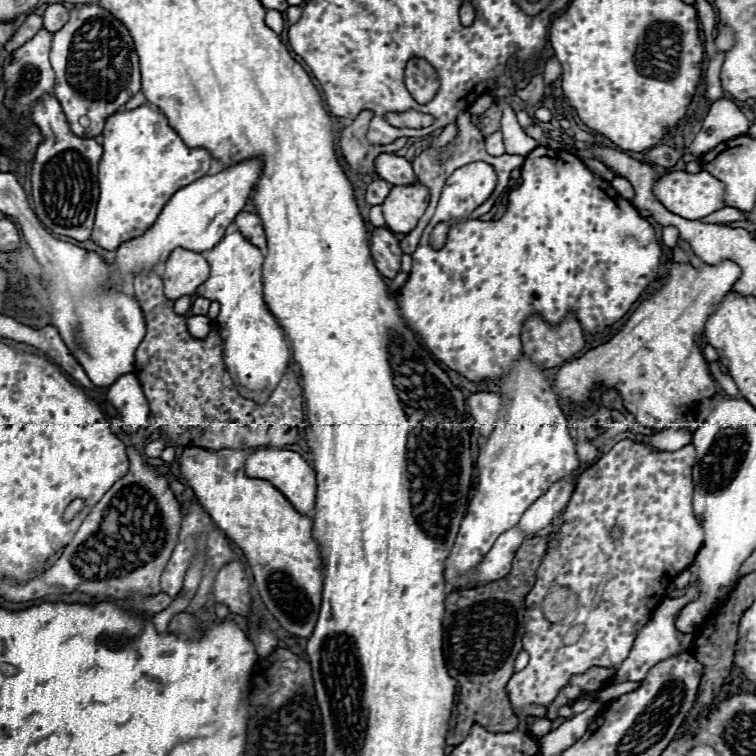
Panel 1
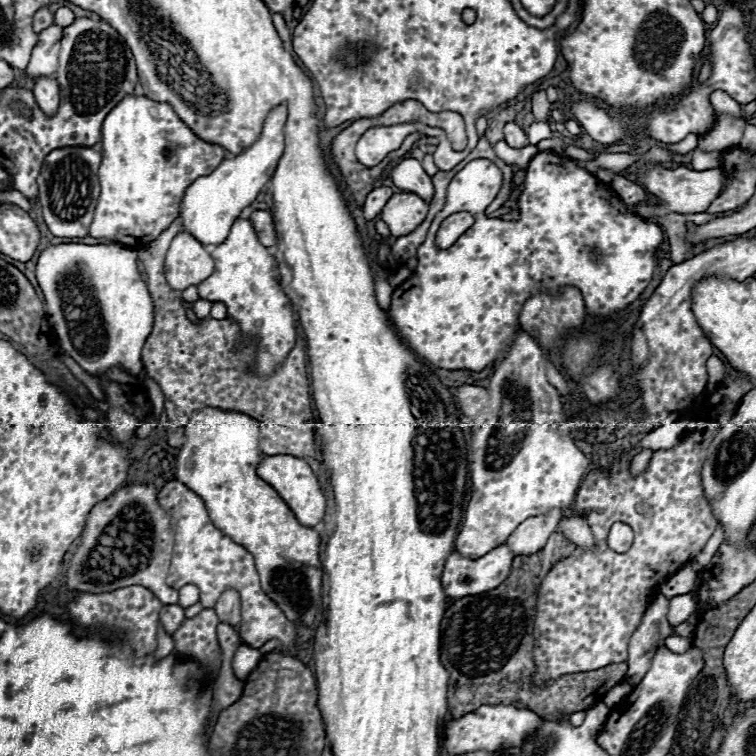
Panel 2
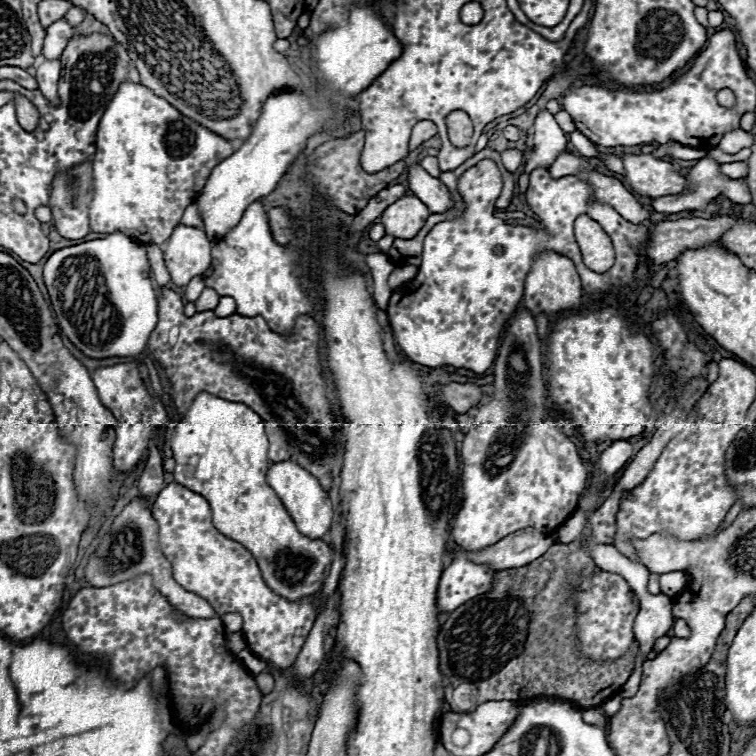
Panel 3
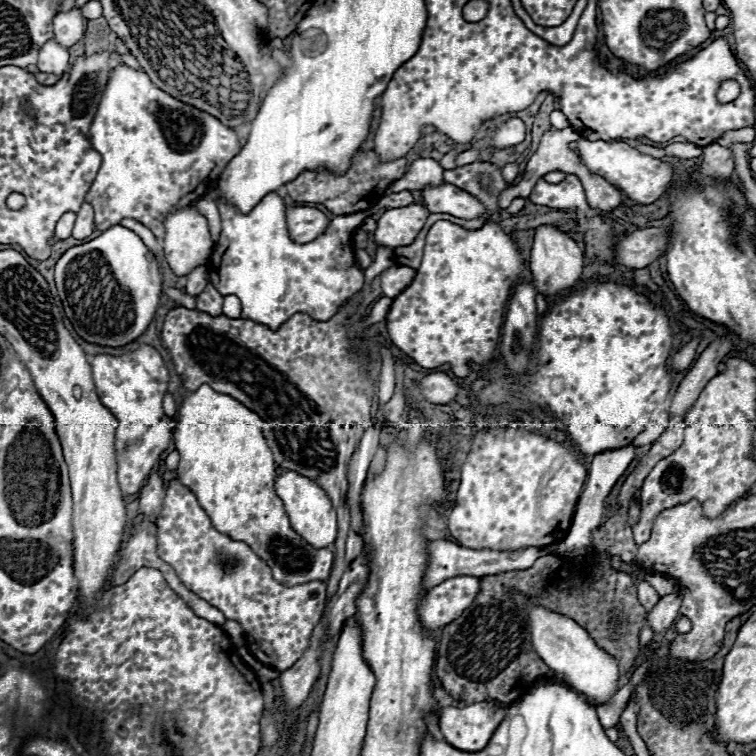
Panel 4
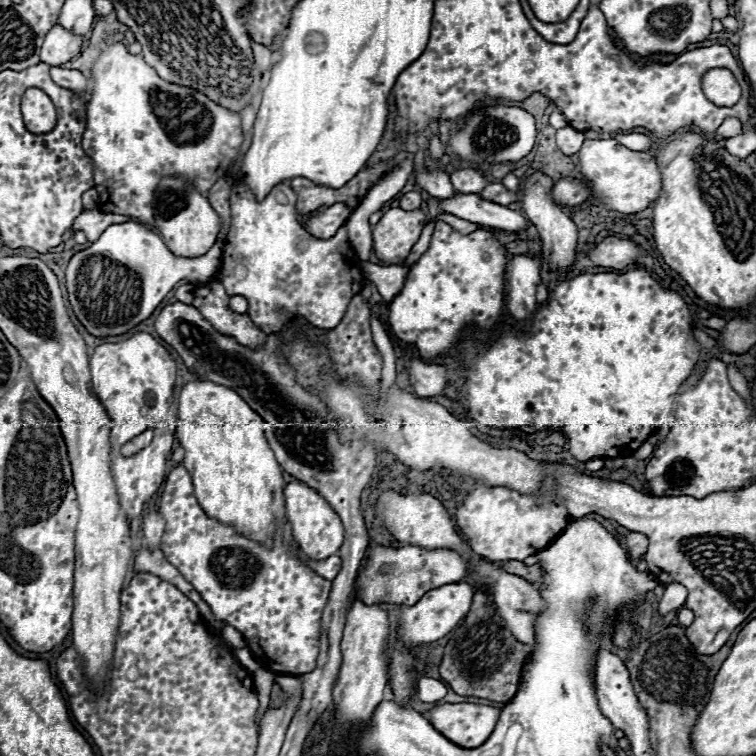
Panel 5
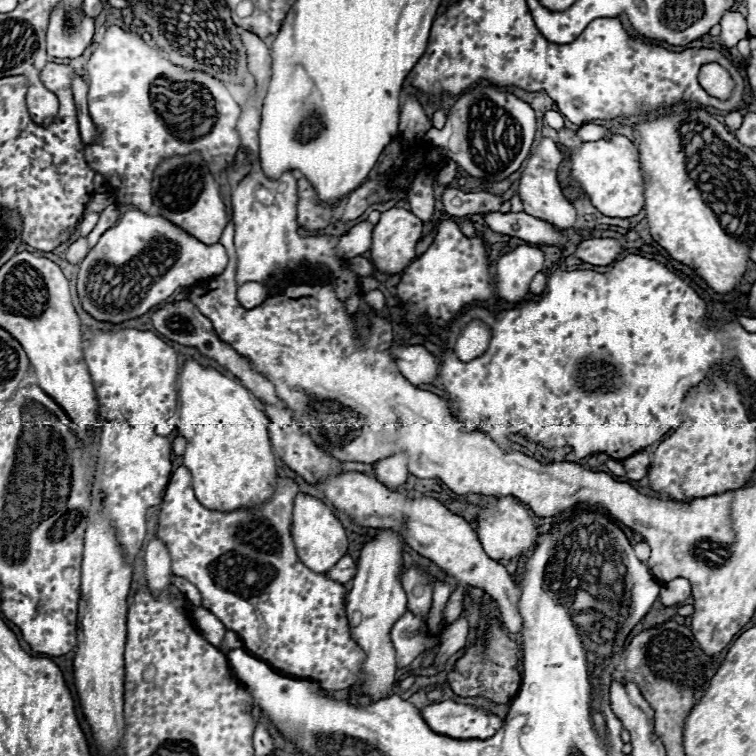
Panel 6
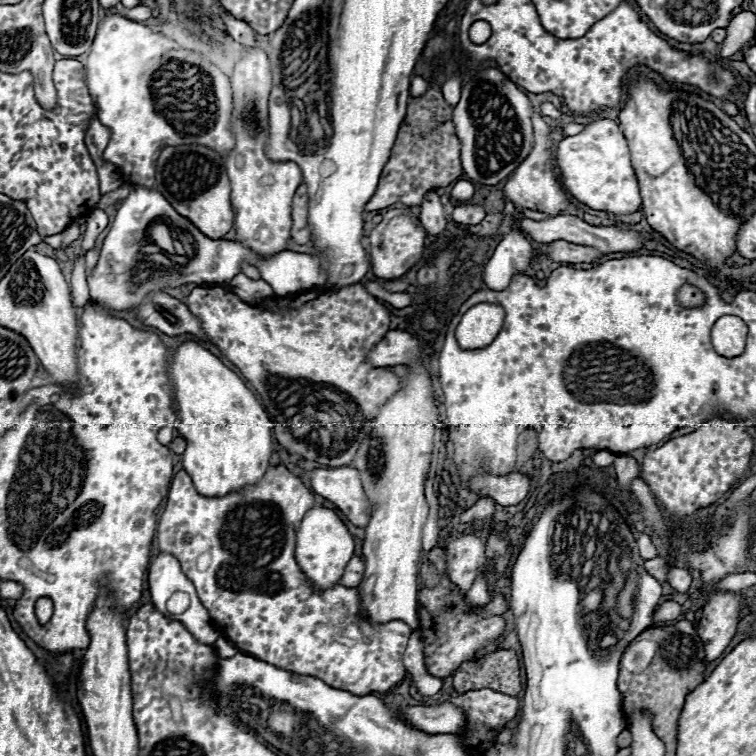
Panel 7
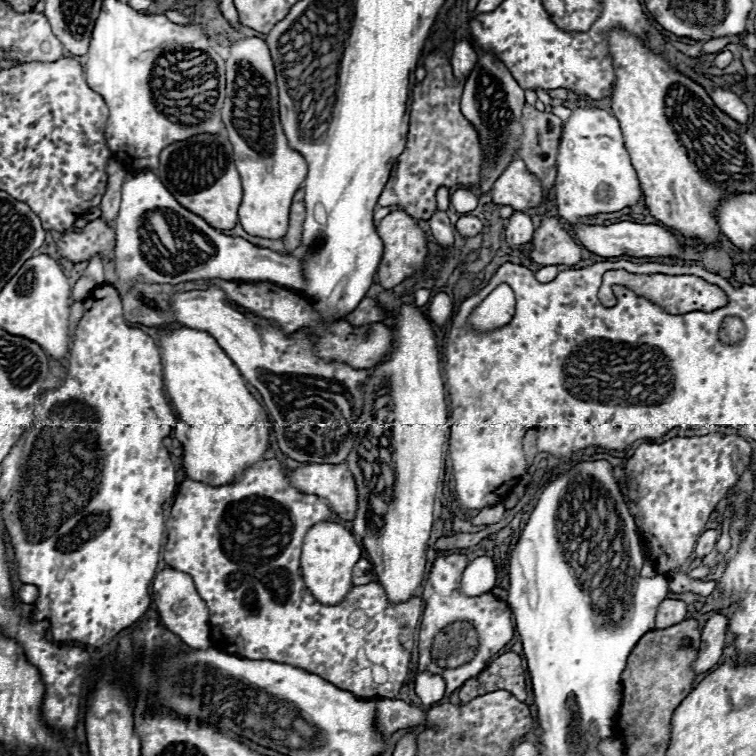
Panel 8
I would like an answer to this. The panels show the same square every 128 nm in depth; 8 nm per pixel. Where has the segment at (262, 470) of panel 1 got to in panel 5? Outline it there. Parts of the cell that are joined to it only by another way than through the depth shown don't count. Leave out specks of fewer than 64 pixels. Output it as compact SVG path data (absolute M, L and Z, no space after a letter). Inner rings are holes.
M300 480L288 482L284 486L284 498L286 498L286 516L288 522L292 524L292 536L298 542L300 550L314 560L324 560L336 554L338 548L342 546L344 530L338 514L330 508L330 504L314 488L306 486Z

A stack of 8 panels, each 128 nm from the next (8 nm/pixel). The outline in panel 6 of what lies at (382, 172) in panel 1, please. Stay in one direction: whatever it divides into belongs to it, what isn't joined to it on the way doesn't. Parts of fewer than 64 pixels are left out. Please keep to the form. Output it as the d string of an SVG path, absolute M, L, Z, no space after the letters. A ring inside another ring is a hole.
M484 212L482 218L494 232L516 236L530 244L558 246L568 240L564 232L526 212Z

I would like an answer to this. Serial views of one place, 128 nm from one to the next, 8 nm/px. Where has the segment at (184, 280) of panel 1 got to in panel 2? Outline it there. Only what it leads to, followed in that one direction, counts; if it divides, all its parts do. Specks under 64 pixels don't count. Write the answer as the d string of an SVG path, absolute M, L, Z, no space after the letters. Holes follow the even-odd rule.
M176 234L168 248L164 264L164 274L170 288L182 292L182 288L206 280L210 272L214 272L214 260L208 250L190 234Z

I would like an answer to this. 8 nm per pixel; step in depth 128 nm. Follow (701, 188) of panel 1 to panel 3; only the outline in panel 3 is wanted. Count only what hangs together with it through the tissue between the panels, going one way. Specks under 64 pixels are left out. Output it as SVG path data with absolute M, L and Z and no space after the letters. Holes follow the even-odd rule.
M624 154L622 162L626 170L626 182L642 196L672 196L688 188L686 176L678 174L670 162L662 162L650 154ZM733 162L721 165L721 172L732 179L738 179L748 174L748 165L746 162Z

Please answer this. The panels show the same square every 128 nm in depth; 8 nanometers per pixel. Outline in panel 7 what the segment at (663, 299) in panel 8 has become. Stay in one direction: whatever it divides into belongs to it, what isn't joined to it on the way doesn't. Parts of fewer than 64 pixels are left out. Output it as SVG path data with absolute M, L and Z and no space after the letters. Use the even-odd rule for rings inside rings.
M682 286L678 290L678 300L682 306L700 306L704 302L704 294L700 290L696 290L694 286Z

